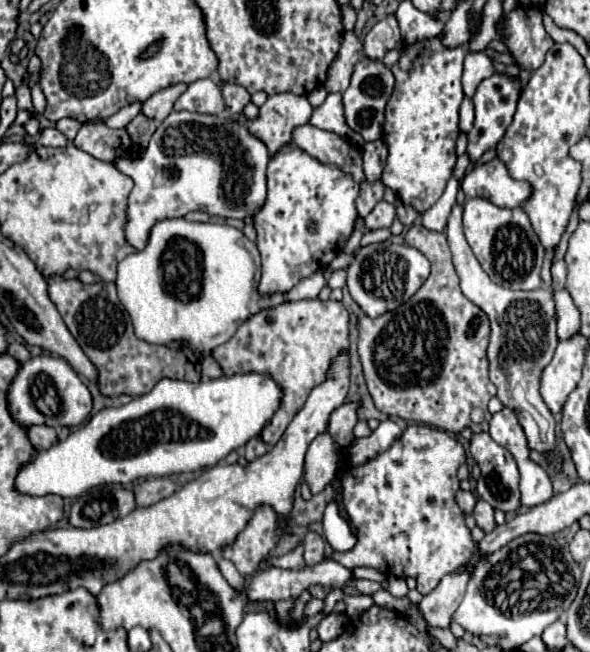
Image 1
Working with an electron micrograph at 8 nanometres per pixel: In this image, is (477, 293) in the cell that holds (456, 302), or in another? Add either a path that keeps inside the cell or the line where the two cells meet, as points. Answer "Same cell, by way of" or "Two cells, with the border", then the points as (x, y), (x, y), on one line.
Two cells, with the border (445, 232), (462, 293), (474, 305), (480, 307), (489, 319), (491, 329), (487, 348), (489, 375)

